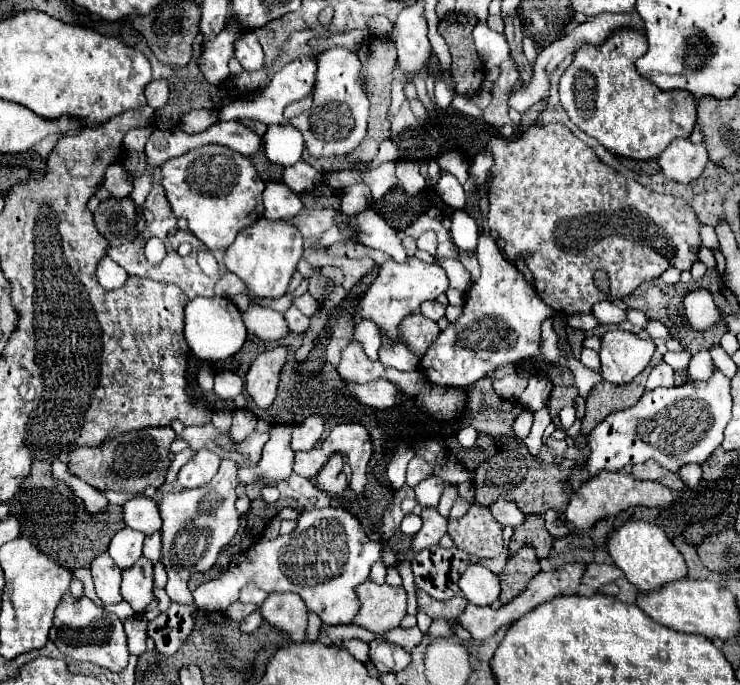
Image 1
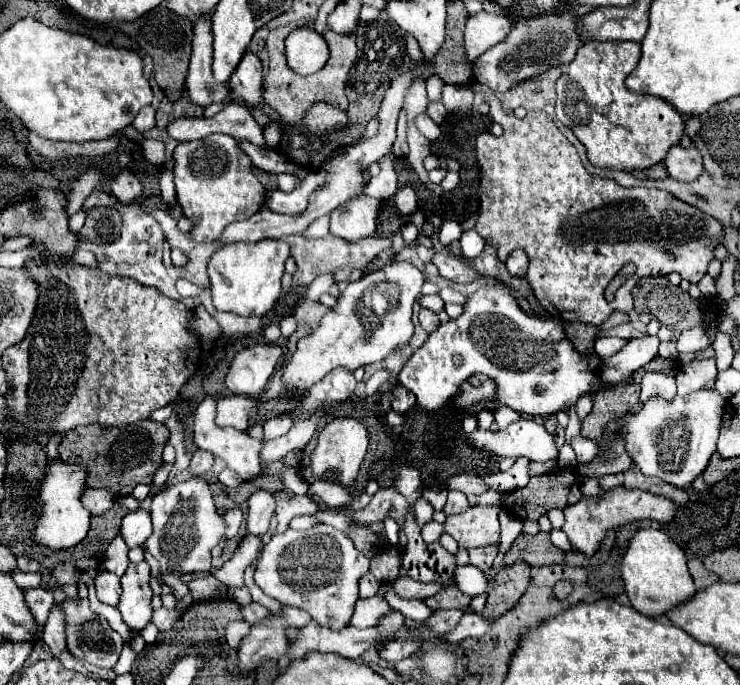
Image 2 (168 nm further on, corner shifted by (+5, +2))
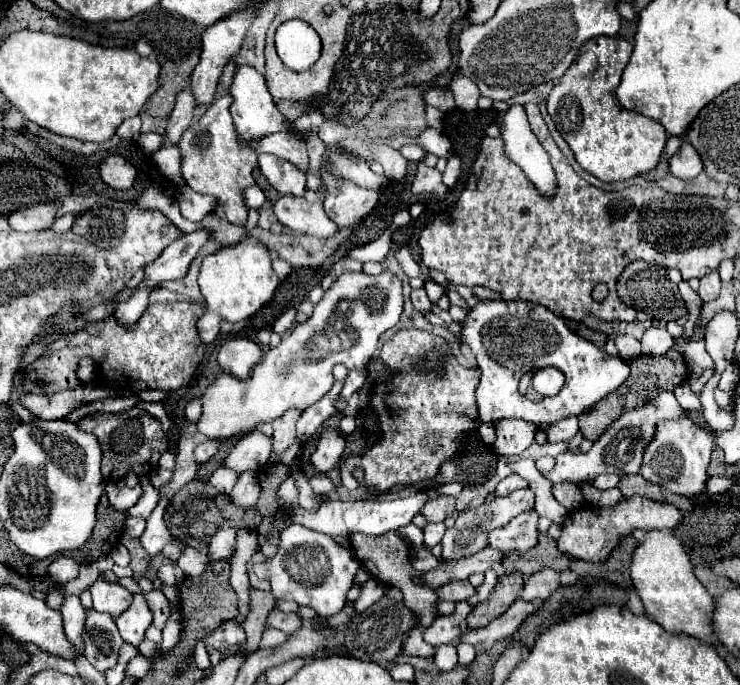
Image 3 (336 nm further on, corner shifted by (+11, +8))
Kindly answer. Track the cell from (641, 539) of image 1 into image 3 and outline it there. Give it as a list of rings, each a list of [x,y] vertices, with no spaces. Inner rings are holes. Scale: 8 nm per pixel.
[[[648,530],[642,544],[636,546],[630,562],[632,586],[638,592],[646,614],[658,622],[668,632],[686,632],[704,640],[706,644],[716,644],[718,640],[710,628],[710,614],[714,610],[714,598],[692,574],[692,564],[682,548],[680,540],[662,530]]]

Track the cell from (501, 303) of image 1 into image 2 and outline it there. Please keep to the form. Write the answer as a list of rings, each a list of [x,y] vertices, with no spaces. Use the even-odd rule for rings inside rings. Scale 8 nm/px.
[[[488,284],[476,290],[468,298],[460,318],[440,324],[404,364],[398,384],[416,394],[418,406],[440,410],[450,402],[460,384],[478,372],[496,382],[496,393],[485,404],[491,413],[506,406],[518,414],[552,416],[572,408],[580,396],[612,386],[602,384],[598,370],[592,370],[588,360],[572,346],[558,320],[542,320],[536,314],[526,314],[502,284]],[[538,384],[544,388],[544,394],[534,392]]]

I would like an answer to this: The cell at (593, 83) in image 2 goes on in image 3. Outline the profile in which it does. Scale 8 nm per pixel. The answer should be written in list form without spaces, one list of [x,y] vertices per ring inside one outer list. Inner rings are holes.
[[[618,36],[590,38],[548,96],[548,114],[574,150],[578,164],[604,182],[626,180],[652,170],[668,140],[660,122],[636,110],[626,110],[616,100],[616,88],[630,54],[632,44]]]

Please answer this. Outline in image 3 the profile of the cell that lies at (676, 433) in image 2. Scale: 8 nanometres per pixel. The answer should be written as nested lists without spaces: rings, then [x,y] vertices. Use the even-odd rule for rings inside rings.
[[[682,412],[678,420],[658,422],[650,444],[644,450],[640,474],[648,482],[664,486],[664,488],[672,490],[674,494],[682,494],[682,496],[700,494],[700,492],[704,492],[704,484],[708,478],[706,466],[710,462],[712,446],[714,446],[714,442],[712,442],[710,430],[706,430],[696,420],[692,420],[692,416],[688,412]]]

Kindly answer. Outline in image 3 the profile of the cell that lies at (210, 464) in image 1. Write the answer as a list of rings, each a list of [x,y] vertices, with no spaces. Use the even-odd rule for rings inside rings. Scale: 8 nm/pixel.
[[[212,440],[198,444],[198,446],[196,446],[196,450],[194,450],[196,460],[198,460],[200,464],[202,464],[202,462],[206,462],[206,460],[210,460],[210,458],[216,454],[218,446],[220,446],[220,444],[218,444],[218,442],[212,442]]]

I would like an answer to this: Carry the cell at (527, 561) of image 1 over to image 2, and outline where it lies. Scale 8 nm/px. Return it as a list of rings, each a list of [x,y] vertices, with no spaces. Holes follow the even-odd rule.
[[[526,562],[502,568],[496,574],[494,582],[490,584],[488,602],[482,616],[488,616],[488,620],[500,618],[504,612],[508,612],[518,604],[528,586],[530,586],[530,566]]]

